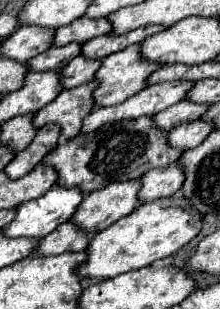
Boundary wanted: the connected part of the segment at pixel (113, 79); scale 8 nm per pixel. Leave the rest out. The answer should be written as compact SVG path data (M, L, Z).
M129 45L103 59L103 65L95 75L99 81L99 89L93 93L95 107L117 105L149 87L149 75L157 71L161 63L145 63L137 47L141 45Z

